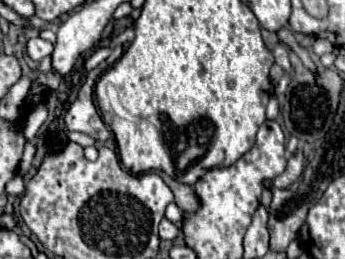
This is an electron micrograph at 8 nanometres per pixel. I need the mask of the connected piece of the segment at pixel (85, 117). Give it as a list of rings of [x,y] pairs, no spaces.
[[[115,47],[111,57],[101,63],[99,67],[95,67],[93,71],[87,73],[87,79],[85,83],[79,87],[79,97],[77,101],[69,107],[67,115],[65,115],[65,125],[69,131],[81,131],[81,133],[87,133],[89,137],[93,137],[95,141],[103,143],[111,137],[111,129],[103,123],[97,107],[95,107],[95,101],[93,101],[93,91],[95,91],[95,83],[97,79],[121,57],[123,49],[121,47]]]

